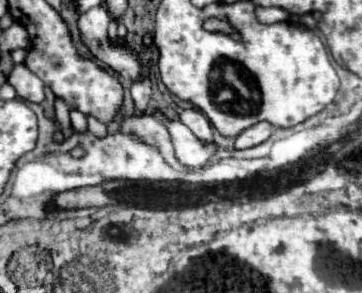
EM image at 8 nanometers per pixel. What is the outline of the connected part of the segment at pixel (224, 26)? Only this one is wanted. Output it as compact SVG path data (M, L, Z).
M210 18L210 20L206 20L204 28L206 28L208 32L226 32L228 36L234 36L234 40L242 40L242 36L238 36L238 30L236 30L228 20Z

